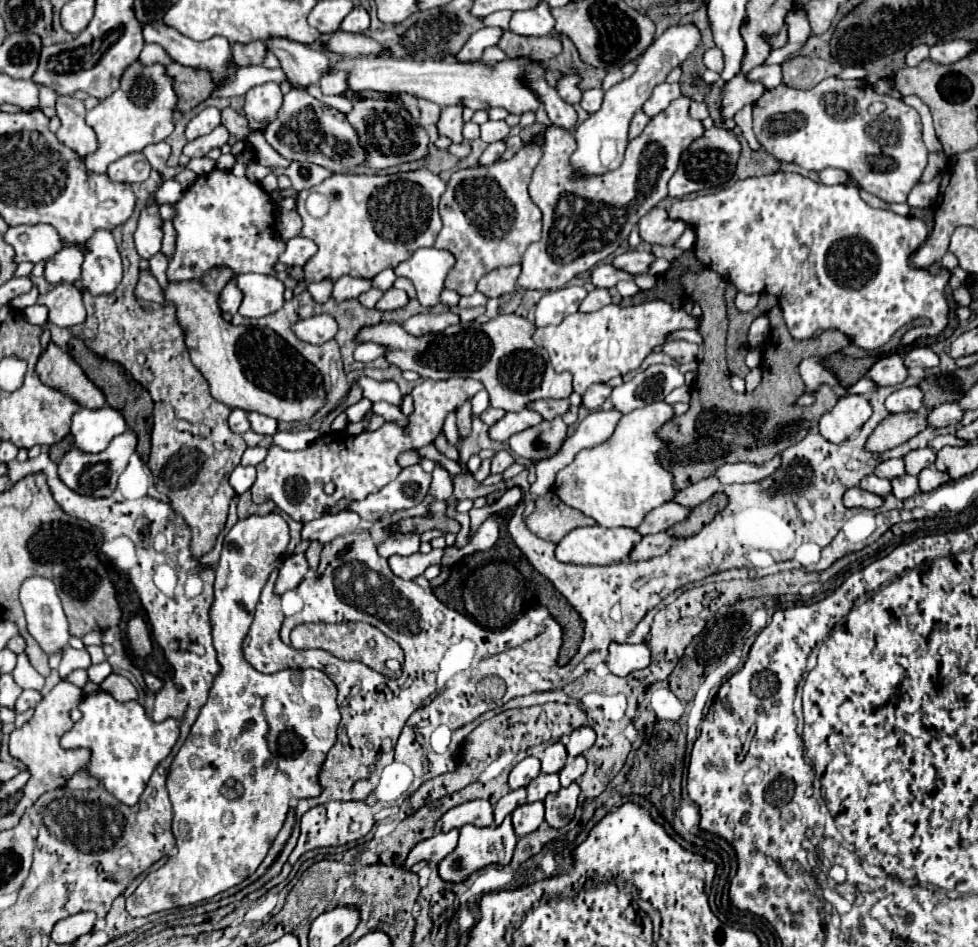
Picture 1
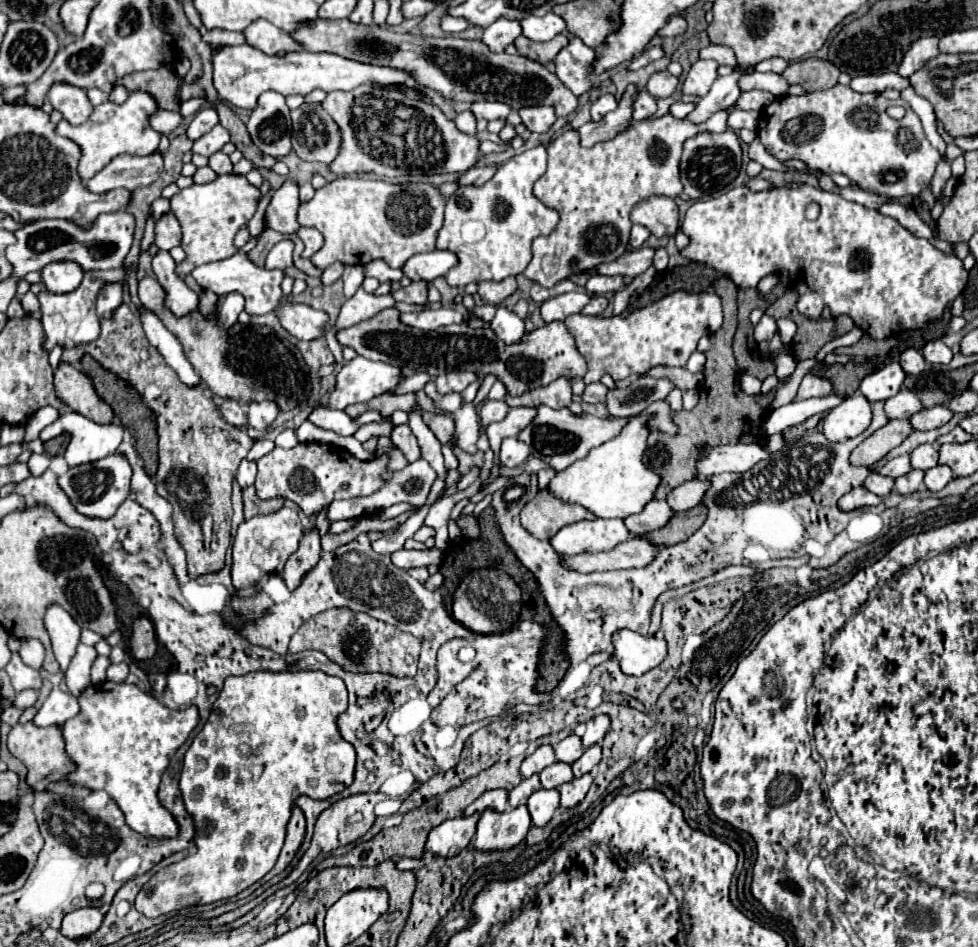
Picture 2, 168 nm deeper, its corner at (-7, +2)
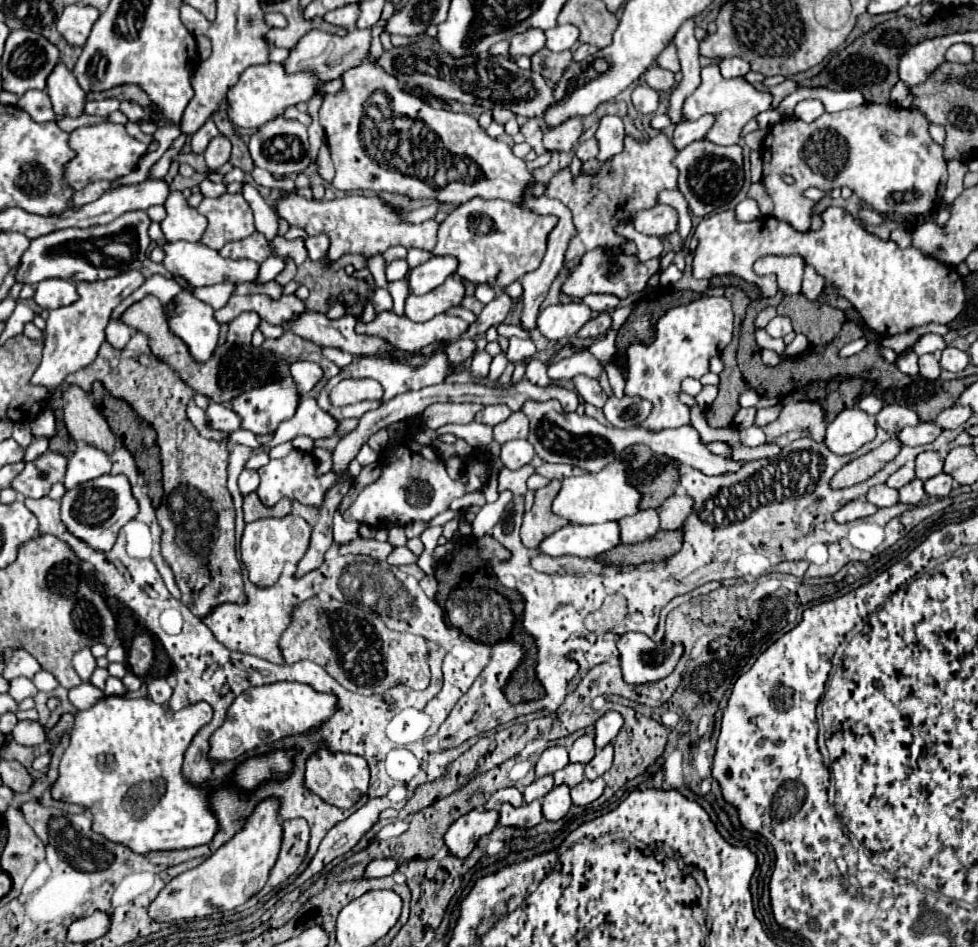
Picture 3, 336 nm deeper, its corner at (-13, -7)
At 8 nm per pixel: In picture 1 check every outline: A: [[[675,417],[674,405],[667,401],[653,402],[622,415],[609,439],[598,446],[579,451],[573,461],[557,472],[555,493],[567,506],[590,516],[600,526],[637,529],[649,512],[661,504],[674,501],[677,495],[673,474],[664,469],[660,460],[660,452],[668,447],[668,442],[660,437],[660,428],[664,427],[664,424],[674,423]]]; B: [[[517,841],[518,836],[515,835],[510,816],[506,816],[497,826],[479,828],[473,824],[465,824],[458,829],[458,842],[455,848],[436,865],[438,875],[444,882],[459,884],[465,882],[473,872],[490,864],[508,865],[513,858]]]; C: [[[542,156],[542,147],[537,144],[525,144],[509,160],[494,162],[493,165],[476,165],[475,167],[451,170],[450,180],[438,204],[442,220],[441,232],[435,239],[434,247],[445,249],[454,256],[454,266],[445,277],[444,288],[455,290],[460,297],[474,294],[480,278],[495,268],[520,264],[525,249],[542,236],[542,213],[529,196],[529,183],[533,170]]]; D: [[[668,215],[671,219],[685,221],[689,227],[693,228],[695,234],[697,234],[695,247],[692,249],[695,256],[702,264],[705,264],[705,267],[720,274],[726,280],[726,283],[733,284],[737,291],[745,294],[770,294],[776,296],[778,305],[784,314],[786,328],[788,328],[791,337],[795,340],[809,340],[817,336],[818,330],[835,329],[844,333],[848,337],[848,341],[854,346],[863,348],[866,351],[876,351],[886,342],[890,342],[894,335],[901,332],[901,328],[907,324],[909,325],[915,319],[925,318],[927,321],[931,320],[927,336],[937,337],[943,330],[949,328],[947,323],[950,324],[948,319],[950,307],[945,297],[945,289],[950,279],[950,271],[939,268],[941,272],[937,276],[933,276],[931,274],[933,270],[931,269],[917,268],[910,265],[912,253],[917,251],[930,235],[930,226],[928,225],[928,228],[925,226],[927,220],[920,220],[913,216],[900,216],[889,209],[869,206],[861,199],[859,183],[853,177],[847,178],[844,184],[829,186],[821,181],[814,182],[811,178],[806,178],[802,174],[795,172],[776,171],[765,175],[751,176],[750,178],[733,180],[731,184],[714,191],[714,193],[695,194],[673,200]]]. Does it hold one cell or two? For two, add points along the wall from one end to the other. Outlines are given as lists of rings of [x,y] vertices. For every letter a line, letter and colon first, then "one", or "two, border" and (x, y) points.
A: one
B: one
C: one
D: one

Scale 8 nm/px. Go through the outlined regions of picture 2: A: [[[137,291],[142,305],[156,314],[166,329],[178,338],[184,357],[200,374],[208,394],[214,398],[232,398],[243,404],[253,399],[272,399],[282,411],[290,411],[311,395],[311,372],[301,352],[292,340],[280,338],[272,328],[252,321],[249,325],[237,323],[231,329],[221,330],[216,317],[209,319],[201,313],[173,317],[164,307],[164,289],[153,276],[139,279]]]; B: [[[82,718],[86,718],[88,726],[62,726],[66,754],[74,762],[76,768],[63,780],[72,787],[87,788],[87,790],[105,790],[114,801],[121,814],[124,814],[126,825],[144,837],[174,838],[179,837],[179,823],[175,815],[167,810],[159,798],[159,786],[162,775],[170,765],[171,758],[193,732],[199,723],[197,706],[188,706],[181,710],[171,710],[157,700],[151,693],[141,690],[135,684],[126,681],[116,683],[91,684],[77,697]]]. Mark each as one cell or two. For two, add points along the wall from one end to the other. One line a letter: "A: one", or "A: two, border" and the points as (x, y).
A: one
B: one

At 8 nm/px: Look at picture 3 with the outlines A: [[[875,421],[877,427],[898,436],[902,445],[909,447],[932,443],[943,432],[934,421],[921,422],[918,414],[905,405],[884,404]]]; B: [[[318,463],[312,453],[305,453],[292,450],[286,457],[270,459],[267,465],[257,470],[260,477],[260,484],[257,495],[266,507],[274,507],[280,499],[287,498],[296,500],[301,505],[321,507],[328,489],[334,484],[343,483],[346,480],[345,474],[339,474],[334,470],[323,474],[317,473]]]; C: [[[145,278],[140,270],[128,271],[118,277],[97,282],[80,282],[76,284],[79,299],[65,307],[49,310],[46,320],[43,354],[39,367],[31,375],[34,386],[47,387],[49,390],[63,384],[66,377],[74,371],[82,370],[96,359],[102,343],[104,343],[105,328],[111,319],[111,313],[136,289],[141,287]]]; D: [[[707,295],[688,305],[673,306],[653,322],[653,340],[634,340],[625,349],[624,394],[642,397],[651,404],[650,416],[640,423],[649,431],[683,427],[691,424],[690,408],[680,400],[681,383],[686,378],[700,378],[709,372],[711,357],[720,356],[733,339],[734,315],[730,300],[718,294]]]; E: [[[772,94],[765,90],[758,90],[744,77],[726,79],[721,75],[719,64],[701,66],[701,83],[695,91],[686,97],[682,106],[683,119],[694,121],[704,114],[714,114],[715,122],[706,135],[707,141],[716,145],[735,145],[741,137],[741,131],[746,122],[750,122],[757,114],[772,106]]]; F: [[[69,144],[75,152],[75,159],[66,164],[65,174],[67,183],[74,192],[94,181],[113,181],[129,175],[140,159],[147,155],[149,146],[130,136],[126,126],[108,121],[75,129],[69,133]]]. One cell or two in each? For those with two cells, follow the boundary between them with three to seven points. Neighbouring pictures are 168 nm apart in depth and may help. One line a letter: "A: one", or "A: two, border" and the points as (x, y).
A: two, border (920, 422), (915, 425), (904, 426), (897, 435)
B: one
C: one
D: one
E: one
F: one

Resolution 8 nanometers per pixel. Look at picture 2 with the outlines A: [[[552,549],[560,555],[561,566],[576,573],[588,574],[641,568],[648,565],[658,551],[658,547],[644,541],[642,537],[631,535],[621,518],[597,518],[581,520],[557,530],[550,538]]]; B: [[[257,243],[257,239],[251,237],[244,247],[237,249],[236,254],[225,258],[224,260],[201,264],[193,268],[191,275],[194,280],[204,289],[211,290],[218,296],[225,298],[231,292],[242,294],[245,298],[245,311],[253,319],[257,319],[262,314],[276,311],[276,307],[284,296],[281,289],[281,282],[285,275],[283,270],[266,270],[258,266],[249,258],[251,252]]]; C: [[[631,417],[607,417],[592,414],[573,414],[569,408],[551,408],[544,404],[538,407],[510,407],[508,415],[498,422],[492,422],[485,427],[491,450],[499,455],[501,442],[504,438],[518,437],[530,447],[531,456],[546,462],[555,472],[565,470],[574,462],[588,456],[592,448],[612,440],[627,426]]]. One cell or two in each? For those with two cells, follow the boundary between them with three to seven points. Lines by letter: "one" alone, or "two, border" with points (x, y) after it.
A: two, border (631, 535), (610, 549), (595, 552), (582, 551), (574, 554), (563, 553), (560, 555)
B: one
C: two, border (535, 407), (535, 416), (517, 434), (518, 436)

